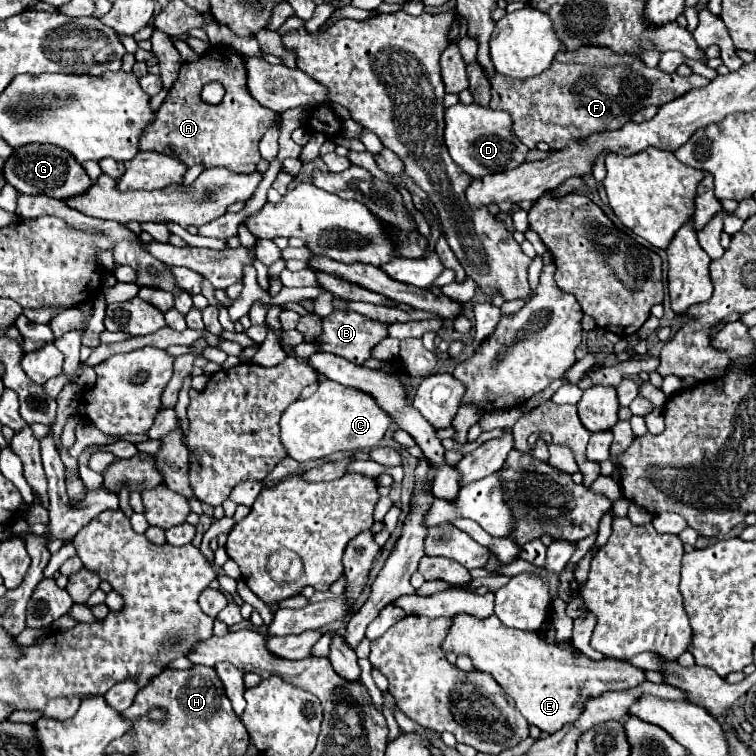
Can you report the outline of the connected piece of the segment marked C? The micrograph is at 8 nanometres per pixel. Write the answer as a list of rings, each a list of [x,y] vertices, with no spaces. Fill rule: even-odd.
[[[323,379],[311,397],[295,401],[281,415],[281,443],[285,445],[289,457],[299,463],[325,459],[337,451],[359,451],[375,447],[383,439],[391,421],[391,415],[385,413],[365,391]]]

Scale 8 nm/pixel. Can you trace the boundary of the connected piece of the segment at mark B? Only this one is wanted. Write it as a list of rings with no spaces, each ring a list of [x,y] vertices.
[[[333,311],[323,319],[323,333],[319,337],[321,351],[345,357],[361,365],[369,351],[387,337],[387,325],[371,321],[359,313]]]

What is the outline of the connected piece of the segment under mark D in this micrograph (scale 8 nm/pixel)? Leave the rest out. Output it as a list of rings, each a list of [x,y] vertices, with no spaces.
[[[457,103],[445,111],[445,145],[449,149],[451,159],[461,167],[463,173],[471,177],[495,175],[501,171],[509,171],[525,163],[527,147],[515,139],[511,131],[511,117],[505,111],[495,111],[491,107],[479,105],[463,105]]]

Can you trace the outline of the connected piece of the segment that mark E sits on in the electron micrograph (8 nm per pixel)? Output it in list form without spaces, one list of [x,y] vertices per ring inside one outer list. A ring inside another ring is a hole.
[[[457,613],[451,619],[449,633],[441,647],[445,653],[471,657],[475,669],[489,673],[515,701],[515,709],[527,719],[527,723],[537,725],[549,735],[563,725],[573,723],[591,695],[601,695],[611,689],[631,689],[647,679],[645,669],[627,661],[593,661],[585,655],[571,655],[559,645],[547,645],[533,631],[517,631],[503,625],[497,615],[479,619],[469,613]]]

